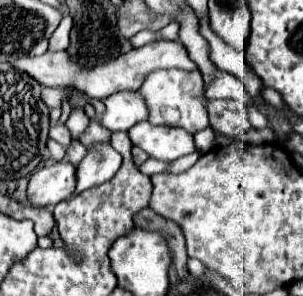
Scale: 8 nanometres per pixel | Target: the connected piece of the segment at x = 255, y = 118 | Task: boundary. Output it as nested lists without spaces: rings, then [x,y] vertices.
[[[246,106],[246,110],[248,110],[250,124],[253,128],[263,129],[271,126],[267,117],[259,112],[255,106]]]

